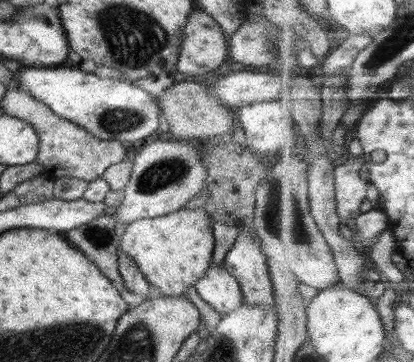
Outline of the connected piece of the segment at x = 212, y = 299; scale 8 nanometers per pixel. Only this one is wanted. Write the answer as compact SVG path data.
M211 264L205 276L195 283L195 289L199 297L207 302L213 310L216 310L220 316L225 316L244 303L239 282L222 265Z

